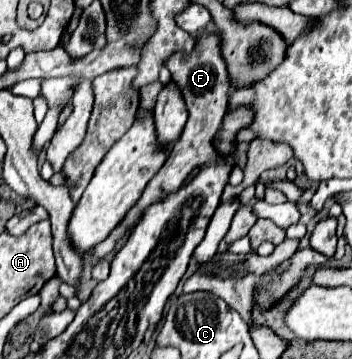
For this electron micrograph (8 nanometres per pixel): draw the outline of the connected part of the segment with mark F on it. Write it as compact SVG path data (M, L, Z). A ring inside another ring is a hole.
M204 30L202 36L196 40L196 48L190 56L174 56L174 60L170 60L170 64L166 64L166 68L172 72L174 82L178 84L184 102L188 106L188 122L186 128L180 136L180 140L174 144L174 148L170 150L164 166L160 168L160 172L148 182L148 186L144 188L140 200L132 206L132 210L124 216L124 220L110 232L110 236L106 240L102 240L100 244L96 244L90 250L90 256L96 260L102 260L108 252L112 252L118 244L120 238L124 238L144 216L144 210L150 204L162 202L168 194L176 192L182 186L182 180L188 176L188 172L202 164L202 162L218 162L222 160L222 156L218 156L218 150L214 148L214 136L222 124L222 118L226 114L226 100L228 100L228 92L230 92L230 80L226 76L226 64L222 64L222 56L218 56L218 36L216 32Z

